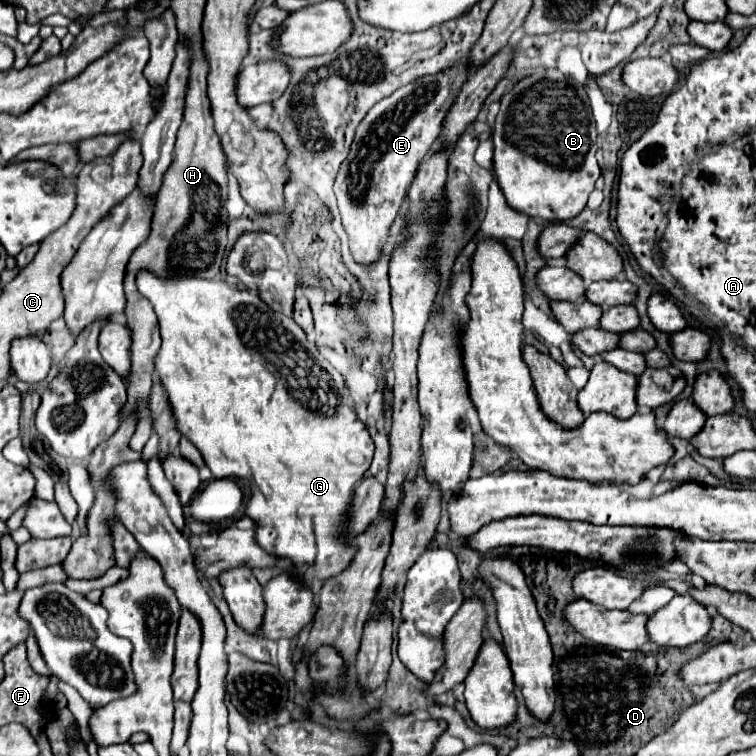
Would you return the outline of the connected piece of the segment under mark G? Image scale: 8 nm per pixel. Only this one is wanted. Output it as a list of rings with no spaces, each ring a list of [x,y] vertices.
[[[140,270],[136,274],[136,288],[144,298],[148,298],[152,302],[154,312],[158,316],[162,346],[154,358],[154,368],[156,368],[160,384],[166,392],[166,398],[170,402],[170,410],[176,420],[176,430],[202,452],[204,462],[212,470],[214,478],[230,478],[230,476],[246,478],[256,488],[256,500],[250,500],[246,504],[246,516],[250,516],[258,524],[256,542],[260,542],[260,546],[264,546],[264,550],[272,550],[272,554],[290,558],[292,564],[296,564],[296,566],[308,564],[308,570],[302,576],[302,580],[308,586],[312,584],[312,578],[324,580],[324,578],[330,578],[330,576],[342,572],[348,566],[348,562],[352,560],[352,554],[356,554],[356,548],[348,546],[350,538],[344,538],[344,534],[346,534],[346,514],[344,512],[348,510],[356,482],[360,482],[362,474],[370,468],[372,454],[374,454],[374,442],[372,442],[366,426],[358,420],[356,412],[348,404],[344,378],[340,374],[336,374],[336,370],[326,362],[326,358],[318,352],[316,344],[308,342],[304,330],[292,318],[284,318],[284,314],[274,312],[254,292],[230,288],[224,280],[160,278],[160,276],[152,274],[150,270]]]

